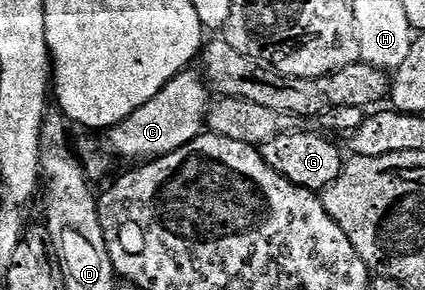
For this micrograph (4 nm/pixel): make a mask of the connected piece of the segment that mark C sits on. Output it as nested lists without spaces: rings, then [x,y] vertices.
[[[183,71],[175,75],[151,101],[144,103],[128,119],[109,130],[109,152],[115,158],[127,157],[130,163],[142,163],[147,159],[163,157],[202,136],[212,104],[212,93],[205,80],[197,72]]]

